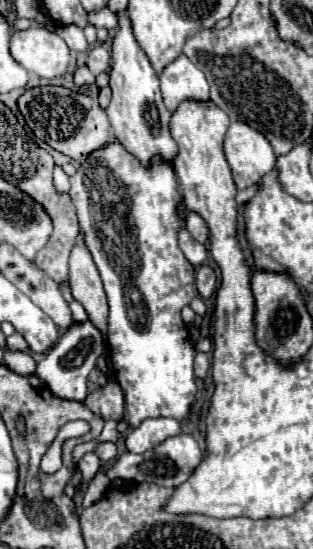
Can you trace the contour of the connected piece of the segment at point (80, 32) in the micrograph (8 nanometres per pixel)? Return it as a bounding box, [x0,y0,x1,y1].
[56,25,88,51]

